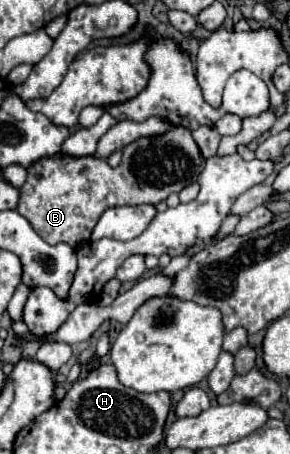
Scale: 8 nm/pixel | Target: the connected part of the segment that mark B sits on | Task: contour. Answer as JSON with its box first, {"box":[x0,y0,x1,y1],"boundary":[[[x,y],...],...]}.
{"box":[18,126,204,248],"boundary":[[[170,126],[168,132],[154,136],[154,138],[138,138],[136,142],[124,148],[122,160],[115,168],[107,160],[95,156],[74,158],[66,154],[56,154],[52,158],[40,158],[28,168],[28,178],[20,188],[20,202],[18,212],[32,224],[32,228],[42,236],[48,244],[64,242],[72,248],[80,246],[82,242],[90,240],[92,226],[96,226],[96,218],[108,208],[114,206],[138,206],[138,204],[158,204],[166,200],[172,192],[180,192],[184,186],[198,180],[204,168],[204,158],[194,142],[192,134],[184,126]]]}

